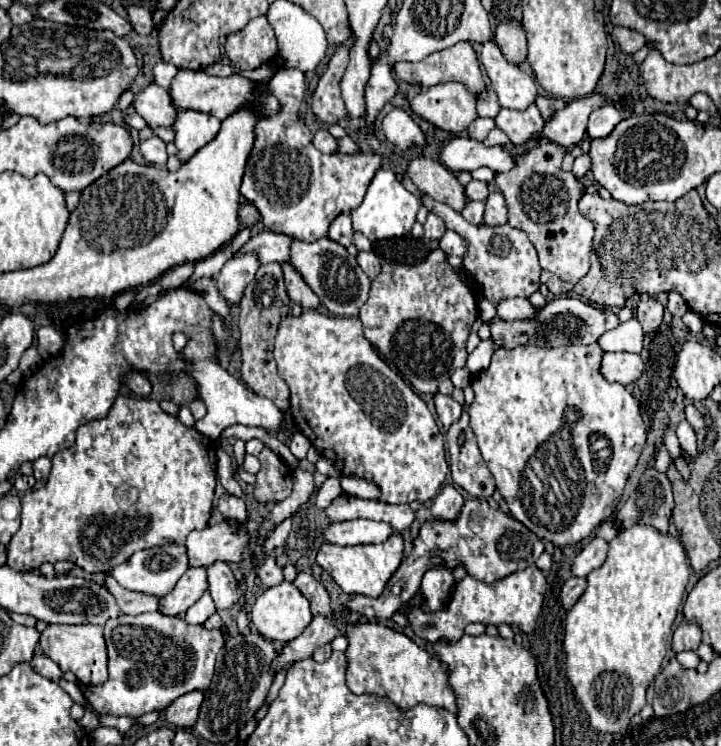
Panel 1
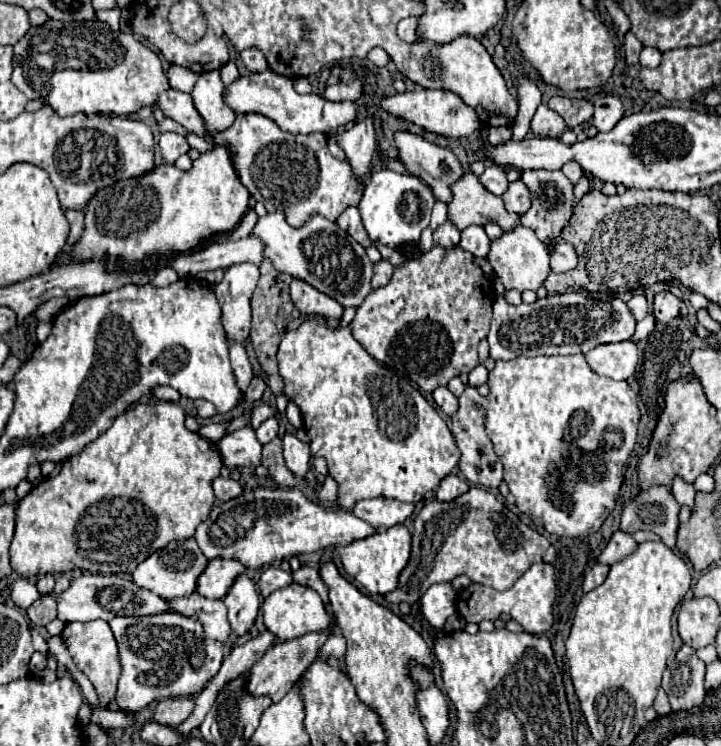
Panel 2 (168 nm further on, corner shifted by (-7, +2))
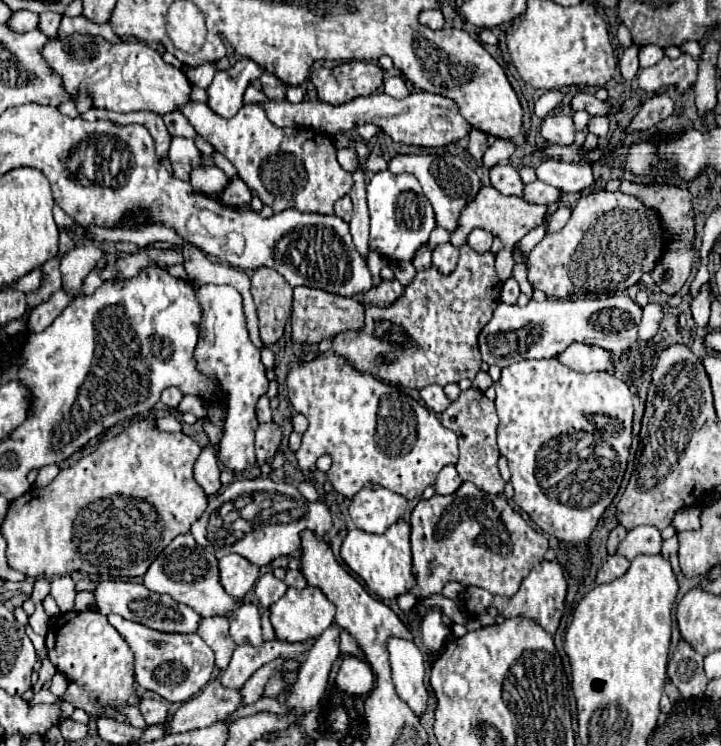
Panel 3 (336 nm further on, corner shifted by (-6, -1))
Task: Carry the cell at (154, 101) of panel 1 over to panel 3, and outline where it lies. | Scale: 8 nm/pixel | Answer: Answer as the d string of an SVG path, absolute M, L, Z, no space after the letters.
M190 101L178 109L194 127L194 131L204 137L218 153L222 153L238 171L238 177L250 187L254 197L260 197L260 201L274 209L274 213L280 213L284 209L298 209L308 213L322 213L322 215L334 215L334 203L344 197L352 187L352 177L348 171L344 171L336 161L336 145L330 137L322 133L314 133L312 143L312 131L310 129L278 129L268 121L264 111L258 105L244 105L234 117L224 119L216 113L210 113L210 107L206 103Z

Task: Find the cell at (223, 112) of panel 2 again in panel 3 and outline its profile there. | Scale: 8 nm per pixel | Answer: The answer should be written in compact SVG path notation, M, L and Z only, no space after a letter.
M240 59L228 71L216 71L214 81L206 89L208 107L220 117L234 117L242 103L244 91L250 81L262 75L262 67L250 59Z

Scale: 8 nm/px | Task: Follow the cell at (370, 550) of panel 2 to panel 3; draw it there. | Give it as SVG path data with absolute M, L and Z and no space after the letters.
M404 519L390 525L382 535L372 535L360 529L350 531L342 543L340 557L380 599L394 599L398 595L408 593L414 587L412 555L410 555L410 525Z

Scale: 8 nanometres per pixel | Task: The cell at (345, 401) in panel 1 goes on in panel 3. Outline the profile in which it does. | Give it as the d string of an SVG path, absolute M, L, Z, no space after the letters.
M334 351L316 355L312 361L292 361L288 365L286 385L294 411L302 413L310 423L308 431L302 435L302 445L296 451L298 465L300 469L312 469L316 459L328 453L332 457L332 467L326 475L340 497L352 499L364 485L374 483L406 497L408 501L420 499L424 489L434 485L440 469L456 465L458 461L456 433L446 429L430 409L422 407L412 397L406 397L396 385L384 383L366 371L358 371L346 357L336 355Z

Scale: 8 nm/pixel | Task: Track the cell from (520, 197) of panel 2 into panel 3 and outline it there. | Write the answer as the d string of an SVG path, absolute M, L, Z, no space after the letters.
M534 181L534 183L528 183L524 185L524 191L522 191L522 199L526 203L534 203L534 205L548 205L552 201L558 199L558 189L556 187L550 187L542 181Z

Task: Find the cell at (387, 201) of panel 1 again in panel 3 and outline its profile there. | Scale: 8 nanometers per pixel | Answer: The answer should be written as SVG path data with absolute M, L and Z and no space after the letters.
M390 171L376 173L368 183L368 211L370 211L370 247L392 261L412 259L414 253L418 251L418 247L428 241L430 231L436 227L434 209L432 209L430 201L422 193L418 179L408 173L402 173L402 175L394 175Z

